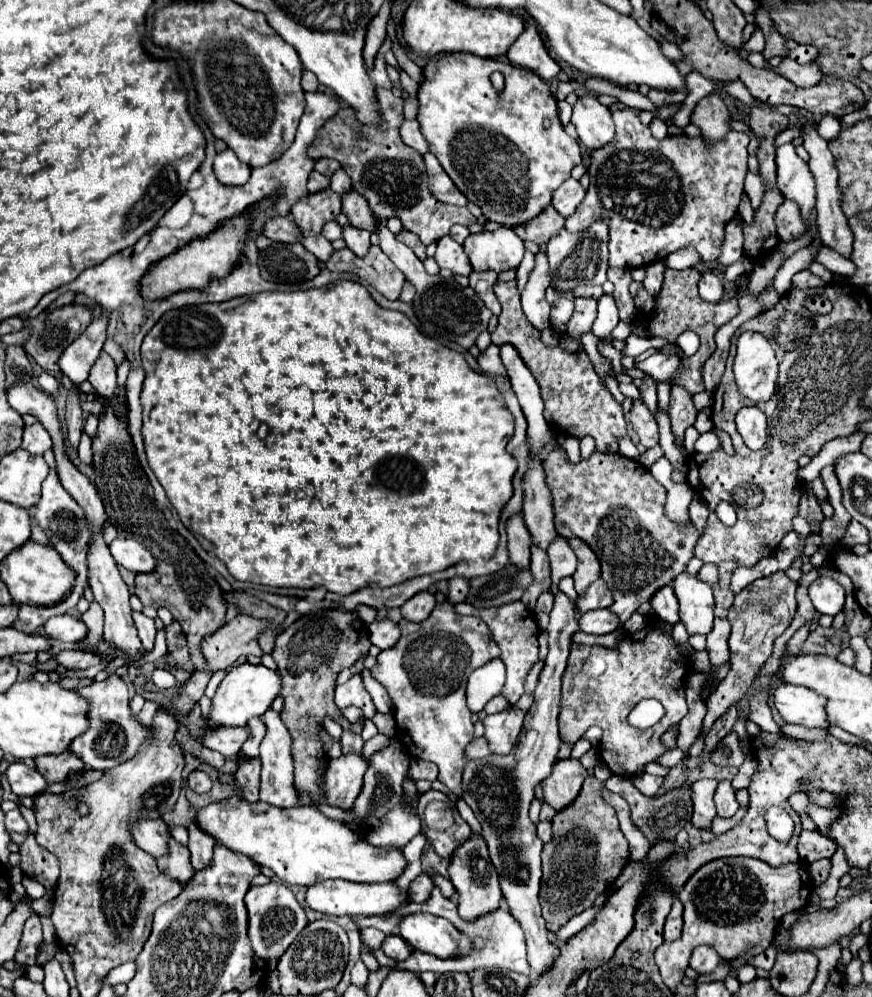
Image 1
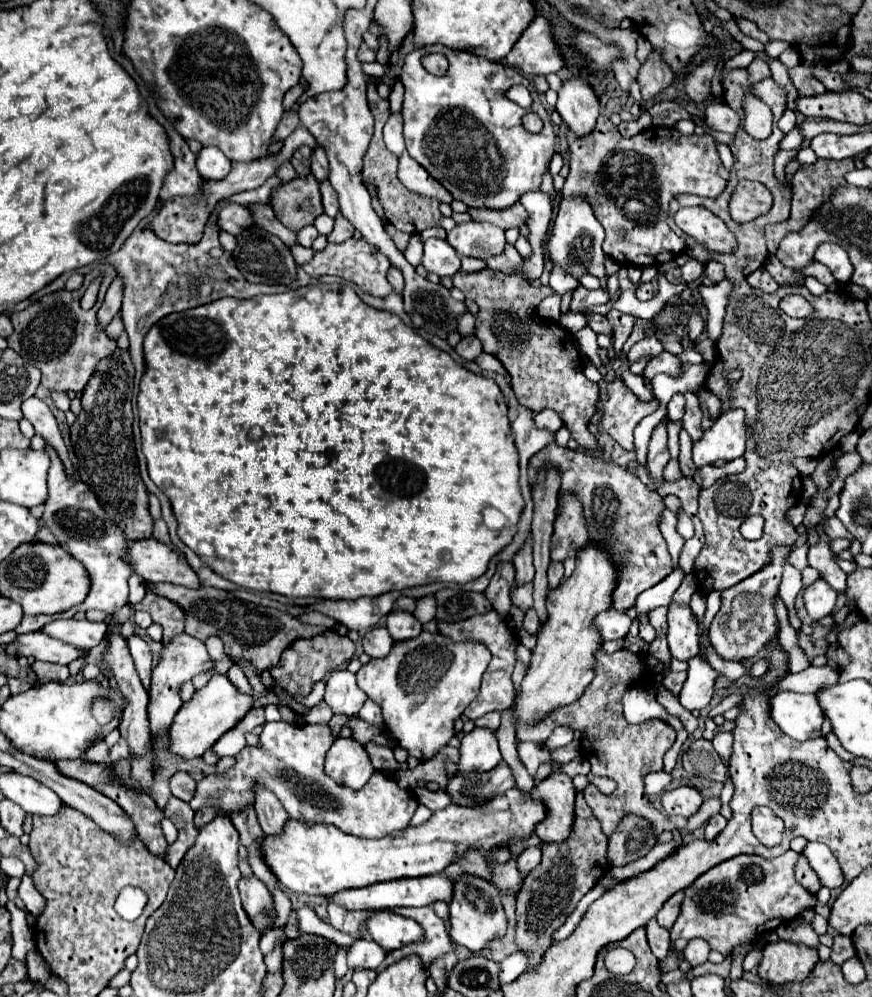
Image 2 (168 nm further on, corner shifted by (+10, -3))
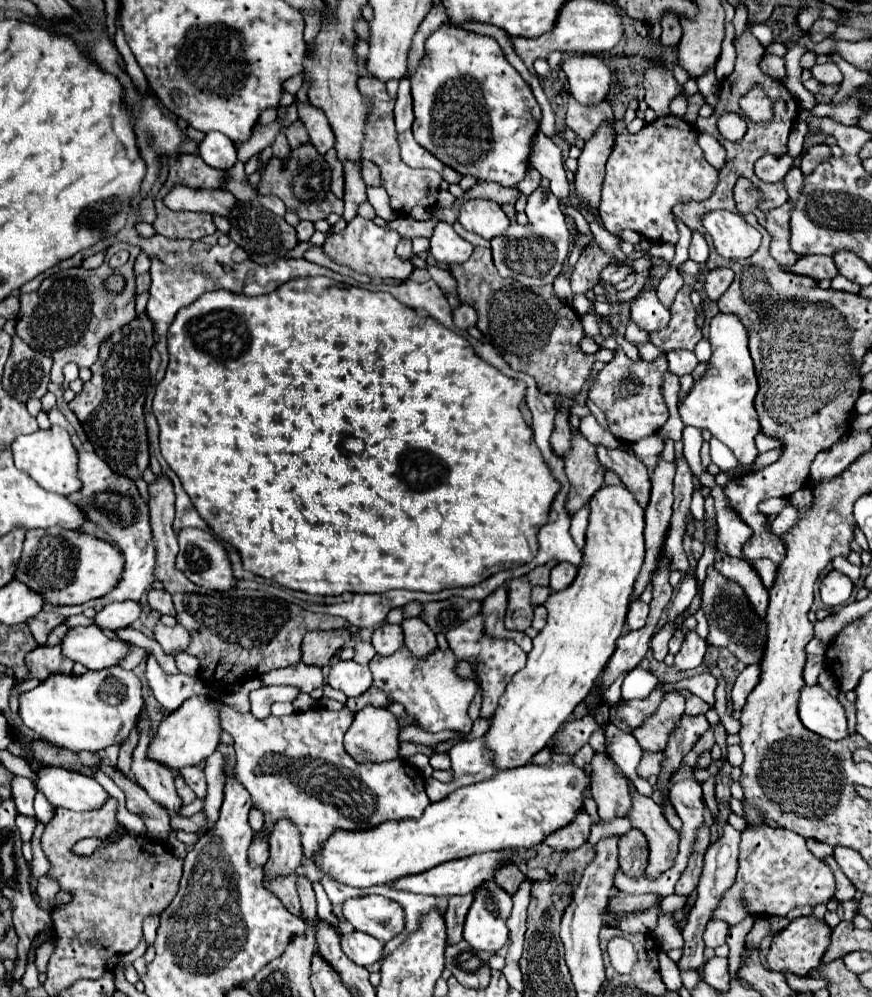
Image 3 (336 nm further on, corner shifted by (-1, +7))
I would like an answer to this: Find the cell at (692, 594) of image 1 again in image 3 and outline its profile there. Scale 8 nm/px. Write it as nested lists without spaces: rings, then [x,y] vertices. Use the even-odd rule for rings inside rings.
[[[688,631],[686,633],[686,641],[684,641],[680,653],[674,657],[674,665],[672,667],[676,671],[696,669],[702,663],[704,653],[706,653],[706,641],[700,639],[694,631]]]

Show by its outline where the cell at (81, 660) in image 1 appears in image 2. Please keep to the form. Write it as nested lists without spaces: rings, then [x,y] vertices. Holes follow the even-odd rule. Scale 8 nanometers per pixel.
[[[35,661],[33,671],[37,673],[37,679],[41,683],[47,681],[65,681],[69,677],[69,667],[67,665],[57,665],[57,663],[43,663],[43,661]]]

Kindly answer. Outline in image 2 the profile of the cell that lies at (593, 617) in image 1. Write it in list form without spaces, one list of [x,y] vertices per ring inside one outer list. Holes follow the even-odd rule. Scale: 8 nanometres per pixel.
[[[609,609],[597,615],[597,619],[593,619],[593,625],[601,635],[601,639],[623,639],[629,633],[631,619],[627,613]]]

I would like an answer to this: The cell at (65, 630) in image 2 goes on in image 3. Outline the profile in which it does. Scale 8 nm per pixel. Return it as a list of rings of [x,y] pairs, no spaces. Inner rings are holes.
[[[122,601],[122,603],[110,603],[96,615],[96,625],[102,629],[122,629],[134,623],[142,613],[142,605],[138,601]]]

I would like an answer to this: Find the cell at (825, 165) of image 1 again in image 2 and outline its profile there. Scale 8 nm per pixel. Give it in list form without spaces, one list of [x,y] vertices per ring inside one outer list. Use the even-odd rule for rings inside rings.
[[[821,243],[821,247],[817,247],[815,251],[815,261],[827,265],[839,283],[849,283],[853,267],[847,257],[847,251],[841,245]]]

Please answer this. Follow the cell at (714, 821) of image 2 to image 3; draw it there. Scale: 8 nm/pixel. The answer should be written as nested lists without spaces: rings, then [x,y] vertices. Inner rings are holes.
[[[726,825],[724,827],[724,835],[722,839],[718,839],[716,843],[712,843],[704,855],[704,869],[702,869],[702,877],[700,877],[700,883],[698,883],[698,897],[696,897],[696,903],[694,903],[694,909],[690,911],[690,917],[688,917],[688,923],[682,931],[684,935],[684,955],[680,959],[680,969],[698,969],[704,959],[702,959],[702,951],[704,951],[704,941],[702,941],[702,935],[704,935],[704,929],[706,929],[706,923],[712,919],[712,913],[716,909],[716,905],[720,903],[720,897],[724,897],[724,893],[734,885],[736,881],[736,869],[738,869],[738,843],[740,843],[740,833]]]

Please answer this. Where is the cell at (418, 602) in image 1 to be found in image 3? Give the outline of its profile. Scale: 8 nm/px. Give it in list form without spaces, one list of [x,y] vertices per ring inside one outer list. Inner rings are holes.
[[[418,617],[404,619],[402,629],[404,629],[404,645],[414,657],[428,657],[428,653],[432,653],[438,647],[434,633]]]

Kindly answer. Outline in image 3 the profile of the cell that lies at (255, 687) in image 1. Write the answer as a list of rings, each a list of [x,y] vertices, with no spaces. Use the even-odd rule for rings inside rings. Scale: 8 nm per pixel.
[[[192,697],[184,701],[184,705],[176,711],[172,711],[164,721],[160,723],[156,735],[152,737],[146,757],[150,761],[156,761],[168,769],[182,769],[190,765],[198,765],[202,759],[212,755],[220,743],[220,721],[218,721],[218,709],[208,697]]]

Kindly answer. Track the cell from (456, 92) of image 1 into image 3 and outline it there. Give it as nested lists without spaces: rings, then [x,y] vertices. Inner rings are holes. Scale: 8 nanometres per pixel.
[[[442,25],[426,39],[426,53],[410,83],[416,115],[412,133],[424,149],[460,175],[474,175],[476,179],[496,181],[504,187],[516,187],[524,179],[530,165],[532,139],[538,131],[542,113],[530,85],[502,55],[496,39]]]

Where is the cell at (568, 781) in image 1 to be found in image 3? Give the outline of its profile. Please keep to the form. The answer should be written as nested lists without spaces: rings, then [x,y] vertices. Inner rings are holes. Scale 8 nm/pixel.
[[[582,811],[582,813],[578,813],[578,817],[570,825],[566,825],[566,827],[554,831],[552,835],[548,835],[544,839],[544,843],[552,851],[562,851],[562,853],[570,851],[570,849],[576,849],[576,847],[580,847],[588,841],[590,827],[592,827],[590,817],[588,817],[586,811]]]

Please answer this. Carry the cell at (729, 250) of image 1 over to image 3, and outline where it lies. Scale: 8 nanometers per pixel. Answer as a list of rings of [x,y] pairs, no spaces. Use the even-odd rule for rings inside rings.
[[[716,269],[716,271],[710,271],[706,275],[706,285],[704,285],[704,291],[708,295],[710,301],[718,301],[720,295],[730,287],[734,279],[734,273],[732,269]]]

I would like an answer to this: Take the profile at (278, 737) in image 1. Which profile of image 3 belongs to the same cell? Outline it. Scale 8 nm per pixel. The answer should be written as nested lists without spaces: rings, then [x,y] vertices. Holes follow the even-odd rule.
[[[288,819],[276,821],[276,827],[270,837],[270,859],[264,867],[264,881],[272,877],[282,877],[284,873],[294,873],[302,861],[300,833],[296,825]]]

